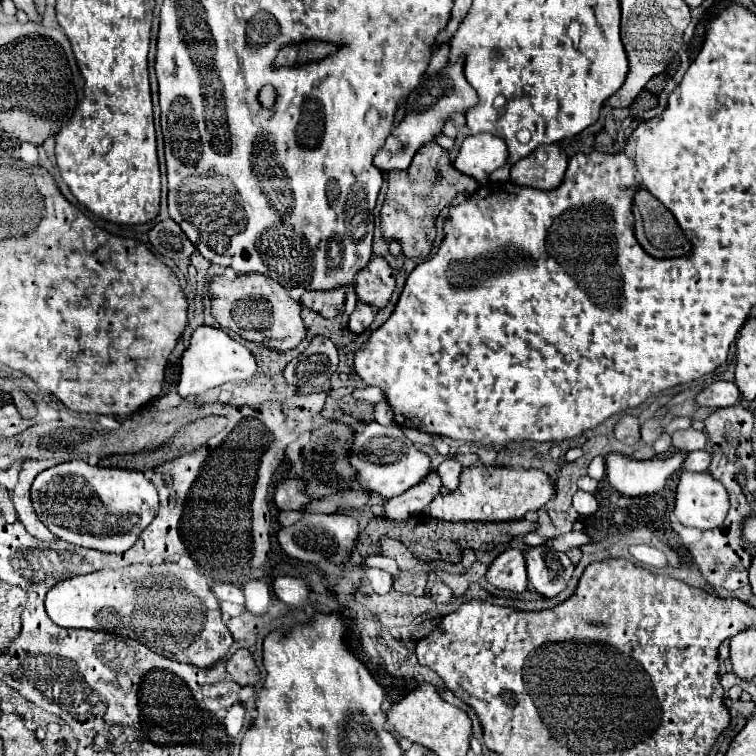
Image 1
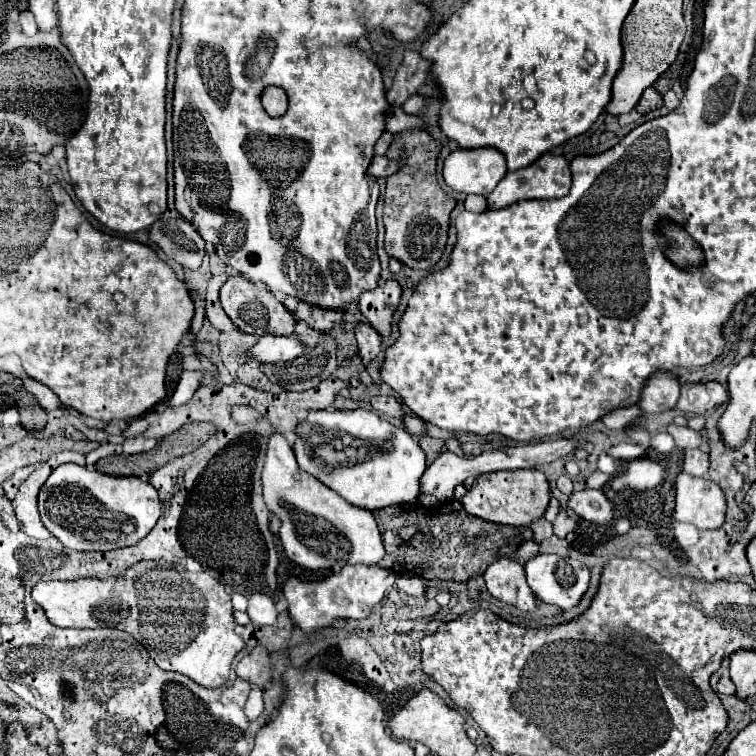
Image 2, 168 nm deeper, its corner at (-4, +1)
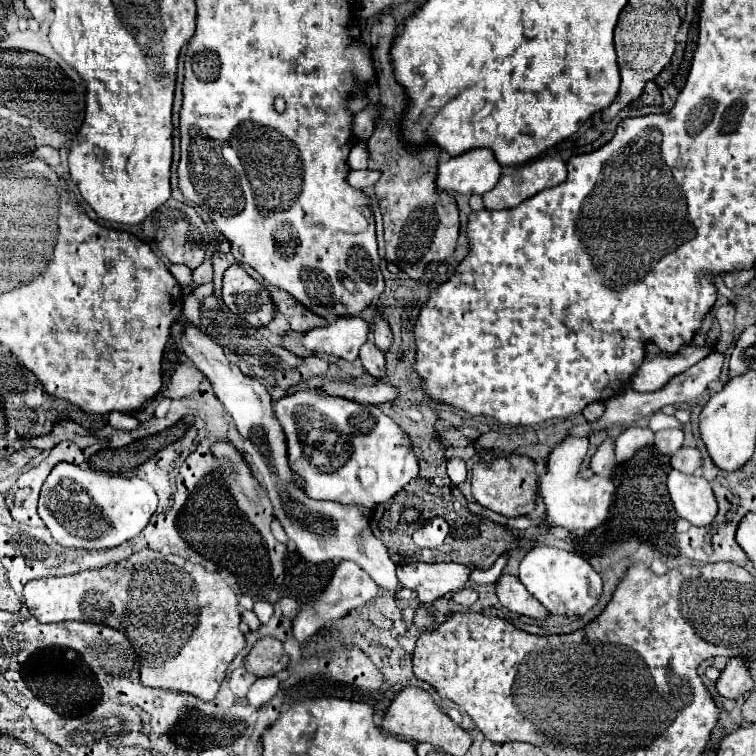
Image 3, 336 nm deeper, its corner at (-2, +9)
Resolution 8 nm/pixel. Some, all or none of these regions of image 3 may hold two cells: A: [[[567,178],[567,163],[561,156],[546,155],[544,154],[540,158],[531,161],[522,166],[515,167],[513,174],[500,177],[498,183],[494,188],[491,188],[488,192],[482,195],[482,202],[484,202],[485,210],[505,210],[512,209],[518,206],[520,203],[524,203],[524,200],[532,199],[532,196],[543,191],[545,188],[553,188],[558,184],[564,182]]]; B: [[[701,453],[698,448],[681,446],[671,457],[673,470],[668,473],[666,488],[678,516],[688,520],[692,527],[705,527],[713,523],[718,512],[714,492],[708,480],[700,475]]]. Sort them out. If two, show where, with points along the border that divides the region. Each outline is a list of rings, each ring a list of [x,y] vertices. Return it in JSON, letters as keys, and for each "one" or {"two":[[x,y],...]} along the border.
{"A":"one","B":{"two":[[673,469],[675,468],[689,474],[698,473]]}}

